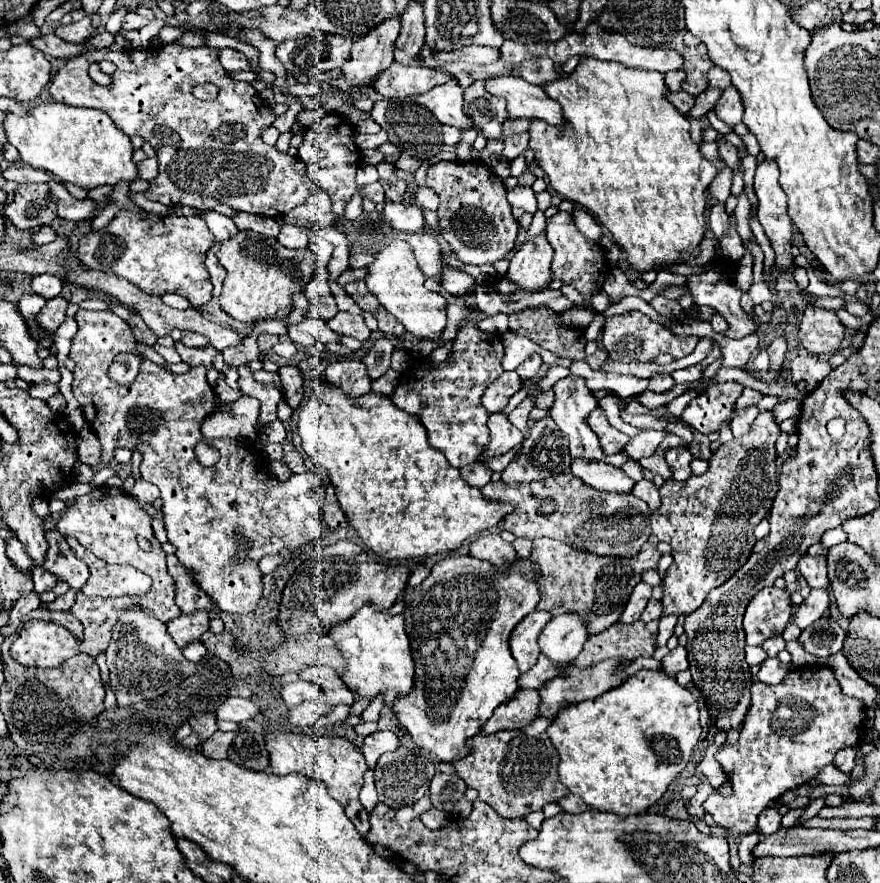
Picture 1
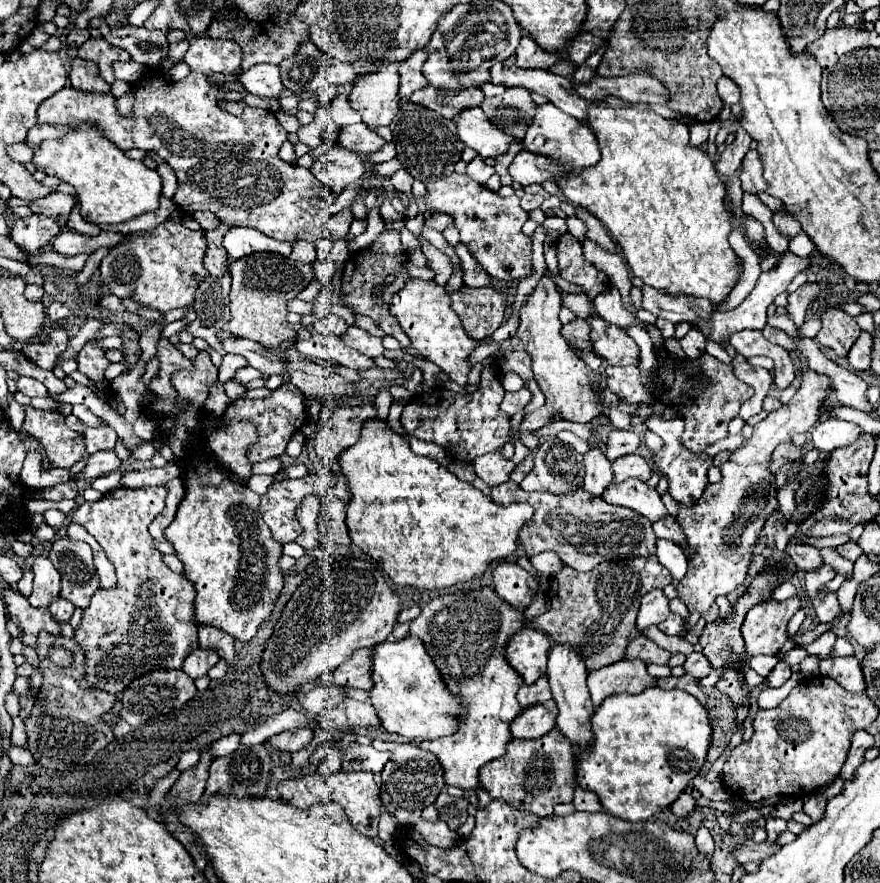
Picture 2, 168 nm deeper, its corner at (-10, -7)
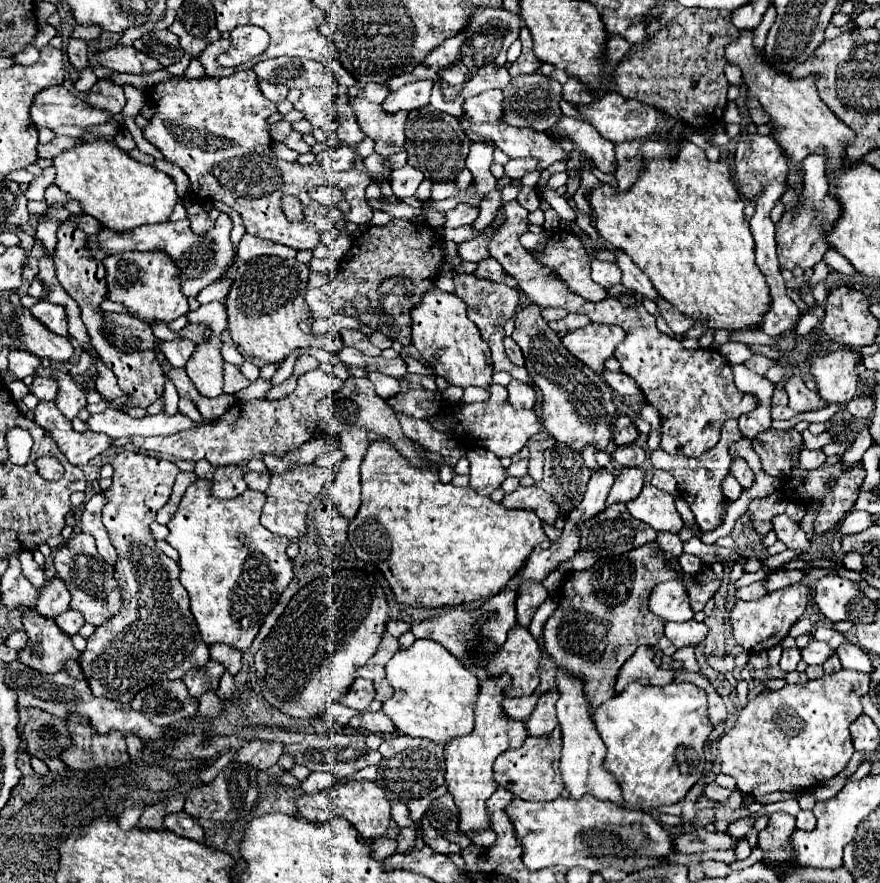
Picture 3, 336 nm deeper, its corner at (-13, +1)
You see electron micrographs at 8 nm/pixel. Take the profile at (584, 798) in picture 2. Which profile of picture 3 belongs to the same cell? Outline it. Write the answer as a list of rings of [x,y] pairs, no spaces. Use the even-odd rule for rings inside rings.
[[[558,669],[558,677],[556,677],[556,687],[560,691],[560,699],[556,703],[556,711],[558,711],[558,723],[562,729],[562,759],[560,759],[560,775],[564,781],[564,787],[570,791],[572,797],[580,799],[582,795],[590,793],[598,799],[608,799],[616,805],[624,805],[622,799],[622,789],[616,781],[616,777],[612,773],[608,773],[602,763],[606,757],[606,747],[602,745],[602,739],[594,727],[594,723],[590,721],[588,715],[588,705],[586,705],[586,697],[582,693],[582,681],[570,677],[566,671]]]

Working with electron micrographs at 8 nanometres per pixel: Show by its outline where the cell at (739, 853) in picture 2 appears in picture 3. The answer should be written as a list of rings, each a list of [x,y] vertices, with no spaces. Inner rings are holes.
[[[706,829],[672,837],[672,849],[676,853],[702,853],[714,849],[726,851],[734,847],[736,847],[736,839],[732,839],[728,833],[708,833]]]

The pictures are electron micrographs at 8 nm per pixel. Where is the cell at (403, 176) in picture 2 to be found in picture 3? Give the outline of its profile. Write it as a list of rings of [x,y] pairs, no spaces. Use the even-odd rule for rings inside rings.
[[[404,165],[402,169],[396,169],[392,171],[392,191],[396,197],[410,197],[416,193],[418,185],[422,183],[424,175],[422,171],[410,167],[410,165]]]

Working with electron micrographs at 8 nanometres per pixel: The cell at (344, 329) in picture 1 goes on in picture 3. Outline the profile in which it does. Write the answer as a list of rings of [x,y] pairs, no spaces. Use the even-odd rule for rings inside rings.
[[[342,329],[340,333],[342,333],[344,345],[354,347],[354,349],[358,349],[360,353],[366,353],[366,355],[370,355],[370,357],[378,357],[378,355],[380,355],[380,349],[374,347],[364,333],[360,333],[360,331],[350,331],[350,329]]]

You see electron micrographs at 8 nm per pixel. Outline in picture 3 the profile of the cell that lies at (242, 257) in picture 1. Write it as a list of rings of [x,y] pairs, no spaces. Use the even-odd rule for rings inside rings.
[[[258,257],[248,263],[242,263],[236,269],[234,283],[230,289],[230,295],[226,299],[226,313],[228,313],[228,329],[236,345],[244,349],[246,355],[262,359],[266,363],[282,363],[286,355],[298,347],[324,347],[328,341],[324,337],[318,337],[314,333],[304,333],[300,329],[300,321],[310,319],[310,307],[304,301],[306,287],[308,287],[308,265],[296,261],[296,259],[280,259],[280,257]]]

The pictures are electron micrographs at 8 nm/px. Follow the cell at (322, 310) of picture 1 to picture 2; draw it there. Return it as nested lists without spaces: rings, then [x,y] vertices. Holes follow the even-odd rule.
[[[329,313],[327,317],[317,319],[317,321],[313,323],[313,329],[315,329],[317,333],[323,333],[323,335],[329,335],[329,333],[341,335],[341,333],[347,329],[347,323],[345,323],[345,319],[341,319],[341,317]]]

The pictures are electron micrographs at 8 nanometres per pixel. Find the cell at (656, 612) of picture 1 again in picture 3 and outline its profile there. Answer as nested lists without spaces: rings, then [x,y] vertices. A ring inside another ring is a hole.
[[[694,619],[686,623],[672,623],[672,621],[666,623],[666,637],[672,641],[676,649],[688,647],[688,645],[696,647],[706,639],[706,635],[708,635],[708,627]]]

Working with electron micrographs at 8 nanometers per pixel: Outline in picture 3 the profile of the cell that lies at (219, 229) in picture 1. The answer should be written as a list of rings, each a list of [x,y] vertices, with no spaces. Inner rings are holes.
[[[244,235],[242,241],[238,243],[238,257],[242,261],[250,261],[250,259],[262,257],[262,255],[294,259],[296,257],[296,249],[288,249],[286,245],[280,245],[280,243],[274,243],[274,241],[258,239],[254,235]]]

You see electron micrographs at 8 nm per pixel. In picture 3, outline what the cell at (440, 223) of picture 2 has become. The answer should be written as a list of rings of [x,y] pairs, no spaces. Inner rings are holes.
[[[460,203],[454,211],[446,213],[446,227],[460,227],[460,225],[472,225],[478,219],[478,209],[466,203]]]

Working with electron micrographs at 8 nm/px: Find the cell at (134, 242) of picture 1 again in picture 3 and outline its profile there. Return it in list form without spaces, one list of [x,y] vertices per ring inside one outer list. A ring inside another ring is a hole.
[[[124,251],[104,259],[106,267],[106,285],[108,285],[108,299],[122,303],[128,309],[128,315],[144,321],[146,325],[152,323],[170,323],[180,315],[186,315],[188,299],[180,291],[178,269],[174,267],[172,259],[160,251]]]

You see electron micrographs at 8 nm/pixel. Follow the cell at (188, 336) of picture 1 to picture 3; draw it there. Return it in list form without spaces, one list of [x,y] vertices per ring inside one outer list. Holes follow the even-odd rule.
[[[182,337],[182,339],[170,341],[170,343],[158,343],[156,351],[162,353],[174,367],[184,367],[186,361],[190,359],[190,355],[196,351],[196,343]]]

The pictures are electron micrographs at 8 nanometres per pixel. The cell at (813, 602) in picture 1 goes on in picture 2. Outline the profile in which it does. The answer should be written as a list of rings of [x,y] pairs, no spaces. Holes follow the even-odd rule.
[[[825,593],[813,599],[813,609],[821,623],[829,623],[839,613],[839,601],[835,593]]]

